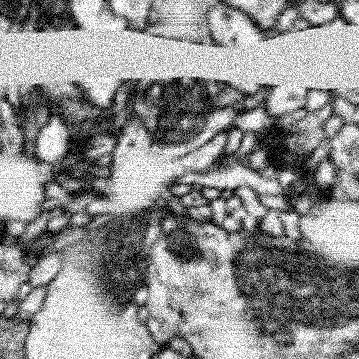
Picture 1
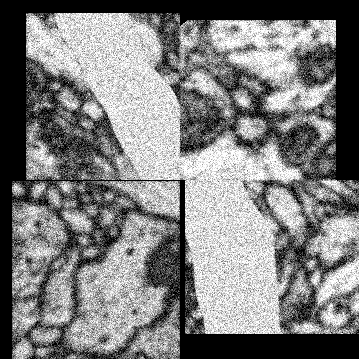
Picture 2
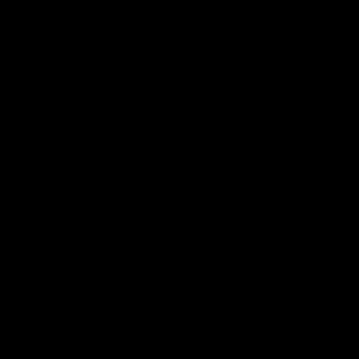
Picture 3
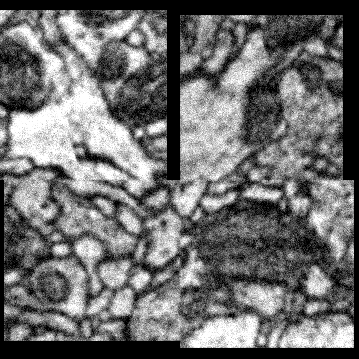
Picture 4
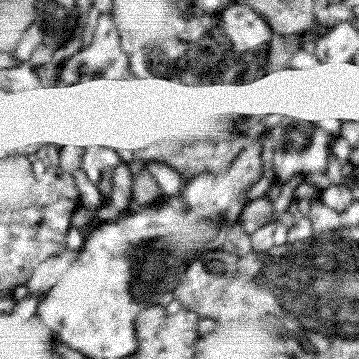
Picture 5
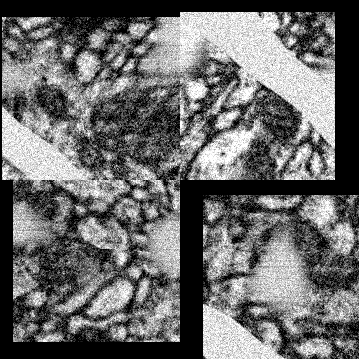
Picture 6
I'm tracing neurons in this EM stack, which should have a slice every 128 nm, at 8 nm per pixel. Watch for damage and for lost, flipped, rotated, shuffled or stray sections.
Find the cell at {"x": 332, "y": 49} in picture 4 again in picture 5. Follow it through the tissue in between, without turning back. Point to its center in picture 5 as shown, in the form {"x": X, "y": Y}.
{"x": 237, "y": 244}

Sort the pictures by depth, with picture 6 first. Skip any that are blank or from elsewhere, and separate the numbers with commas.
6, 1, 5, 4, 2

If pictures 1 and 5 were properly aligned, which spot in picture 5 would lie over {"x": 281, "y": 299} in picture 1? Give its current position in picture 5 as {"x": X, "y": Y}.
{"x": 307, "y": 302}

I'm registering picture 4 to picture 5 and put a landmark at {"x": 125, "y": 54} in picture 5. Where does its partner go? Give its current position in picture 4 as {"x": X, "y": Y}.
{"x": 81, "y": 62}

